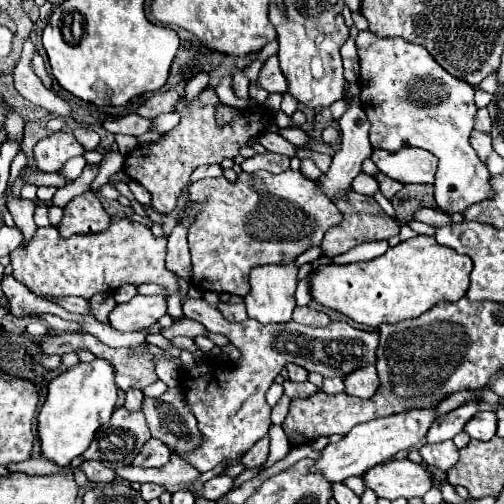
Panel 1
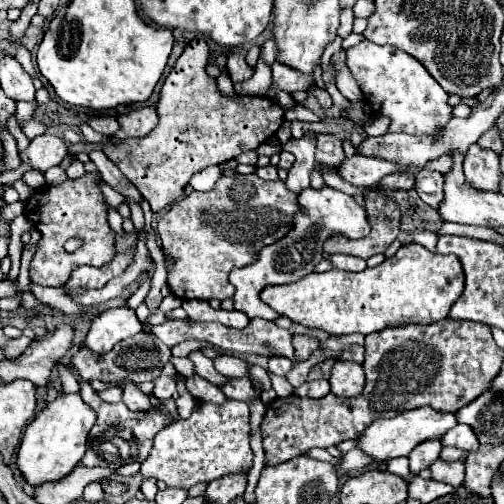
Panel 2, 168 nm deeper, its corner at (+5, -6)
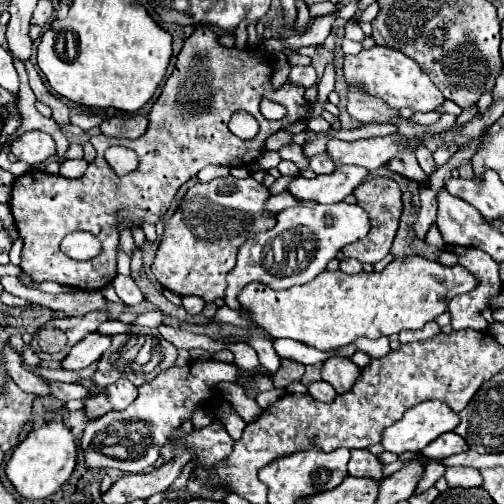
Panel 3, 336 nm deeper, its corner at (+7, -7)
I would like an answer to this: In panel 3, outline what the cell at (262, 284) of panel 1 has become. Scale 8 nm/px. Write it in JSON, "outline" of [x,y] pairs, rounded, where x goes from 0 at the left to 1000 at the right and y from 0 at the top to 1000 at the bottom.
{"outline":[[[671,401],[671,405],[655,405],[655,409],[627,405],[627,413],[611,413],[607,405],[587,405],[583,413],[567,413],[563,421],[556,421],[548,429],[544,452],[516,460],[504,472],[492,472],[476,488],[472,520],[468,520],[464,536],[452,544],[452,571],[448,571],[448,583],[444,583],[448,607],[460,611],[460,615],[476,615],[476,603],[472,603],[468,591],[472,591],[476,575],[496,560],[520,560],[520,563],[536,567],[540,575],[567,575],[583,563],[607,563],[607,560],[623,556],[635,540],[647,536],[647,524],[659,512],[667,512],[667,504],[683,488],[722,472],[730,460],[734,460],[730,425],[710,405],[687,405],[687,401]]]}

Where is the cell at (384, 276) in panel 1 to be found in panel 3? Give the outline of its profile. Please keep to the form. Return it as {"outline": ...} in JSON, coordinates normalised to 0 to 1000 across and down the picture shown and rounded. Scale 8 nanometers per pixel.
{"outline":[[[810,508],[802,516],[778,516],[758,540],[714,540],[714,544],[683,544],[675,536],[667,540],[639,540],[627,548],[627,556],[579,567],[571,575],[540,575],[516,560],[492,563],[476,587],[476,615],[512,647],[520,651],[536,671],[575,671],[587,679],[599,679],[607,687],[619,687],[627,694],[667,694],[679,687],[698,683],[706,671],[726,667],[734,675],[746,675],[754,667],[794,663],[798,655],[833,655],[845,639],[861,635],[877,619],[889,615],[889,599],[921,579],[933,579],[948,567],[944,548],[929,540],[921,528],[905,524],[897,532],[877,528],[869,520],[853,520],[833,508]]]}

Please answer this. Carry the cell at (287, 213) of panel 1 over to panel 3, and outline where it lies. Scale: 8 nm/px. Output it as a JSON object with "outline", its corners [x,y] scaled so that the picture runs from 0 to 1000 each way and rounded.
{"outline":[[[452,345],[444,353],[377,369],[353,417],[325,448],[325,468],[302,520],[310,560],[357,587],[389,583],[409,599],[440,591],[448,548],[468,524],[476,484],[484,484],[492,468],[508,468],[508,460],[540,452],[548,440],[544,429],[524,425],[528,397],[532,373],[500,349],[476,357]]]}

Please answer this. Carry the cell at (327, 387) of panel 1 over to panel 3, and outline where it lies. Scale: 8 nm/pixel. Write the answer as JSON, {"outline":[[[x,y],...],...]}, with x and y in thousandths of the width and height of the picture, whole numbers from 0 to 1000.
{"outline":[[[643,754],[619,758],[619,762],[611,766],[611,782],[623,786],[627,794],[635,794],[635,798],[663,798],[667,786],[671,786],[667,774],[663,774],[651,758],[643,758]]]}

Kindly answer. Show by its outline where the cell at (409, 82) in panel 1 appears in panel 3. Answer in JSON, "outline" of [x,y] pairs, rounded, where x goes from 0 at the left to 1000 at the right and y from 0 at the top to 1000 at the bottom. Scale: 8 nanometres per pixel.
{"outline":[[[742,91],[734,99],[718,99],[706,111],[683,111],[683,151],[690,163],[726,175],[782,214],[810,210],[821,222],[853,222],[881,202],[881,190],[869,183],[857,159],[841,143],[833,143],[829,127],[778,95]]]}

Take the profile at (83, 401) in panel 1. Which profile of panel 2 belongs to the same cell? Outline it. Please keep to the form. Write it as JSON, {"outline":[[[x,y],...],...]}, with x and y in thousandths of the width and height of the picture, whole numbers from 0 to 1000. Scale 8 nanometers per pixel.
{"outline":[[[119,780],[107,796],[71,823],[71,831],[52,847],[40,891],[36,891],[36,931],[60,962],[79,962],[83,954],[111,954],[135,942],[167,907],[175,883],[175,859],[190,839],[190,815],[163,796],[159,780]]]}

